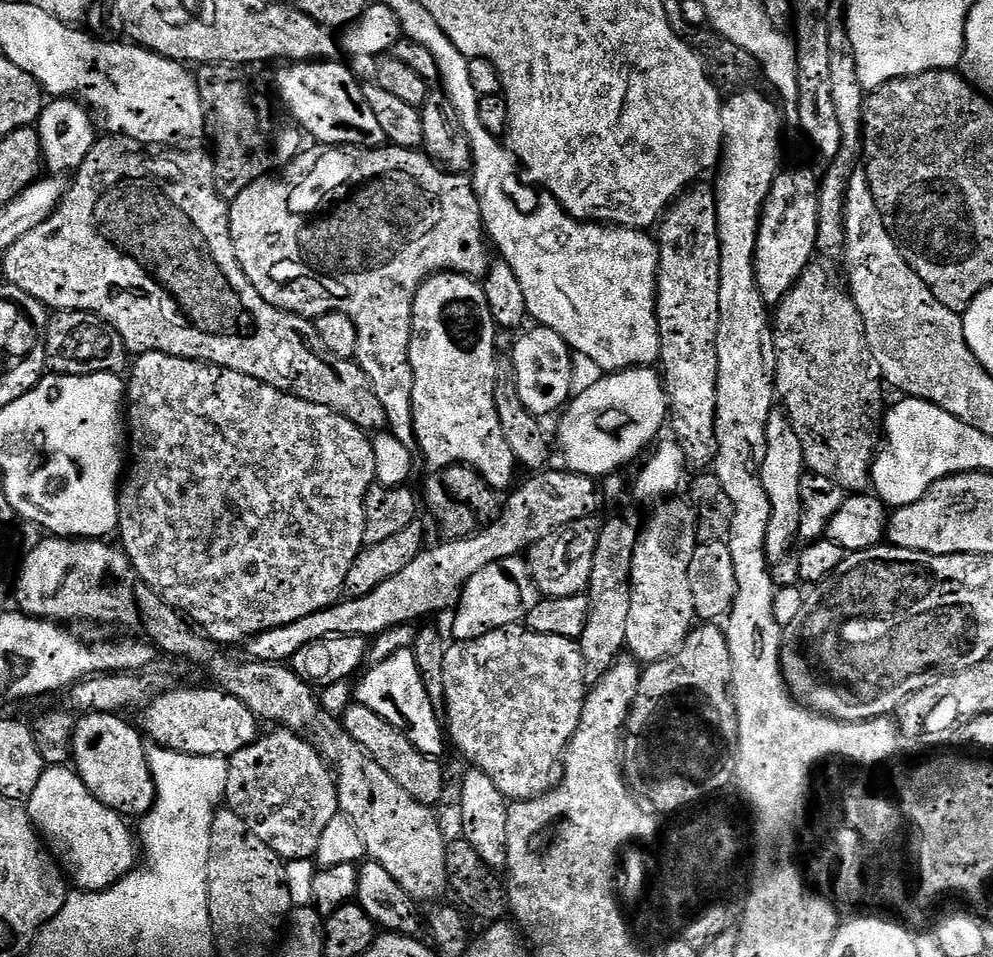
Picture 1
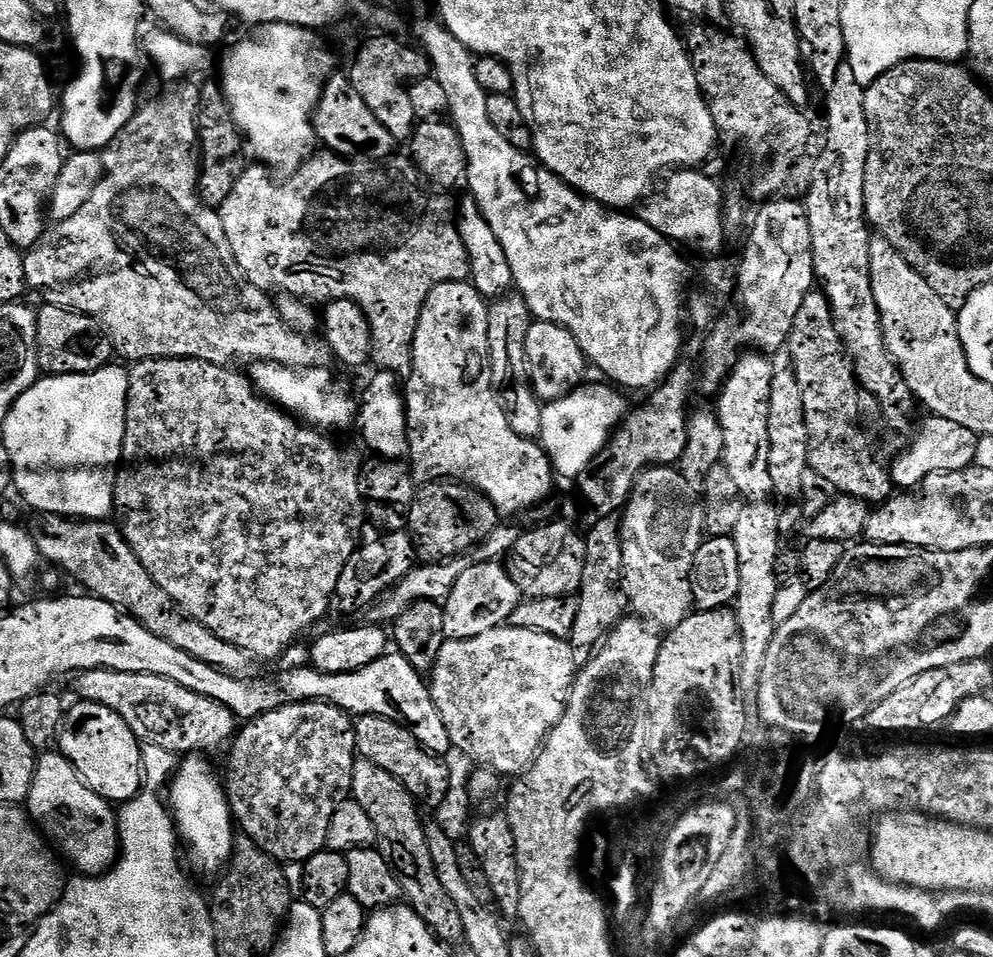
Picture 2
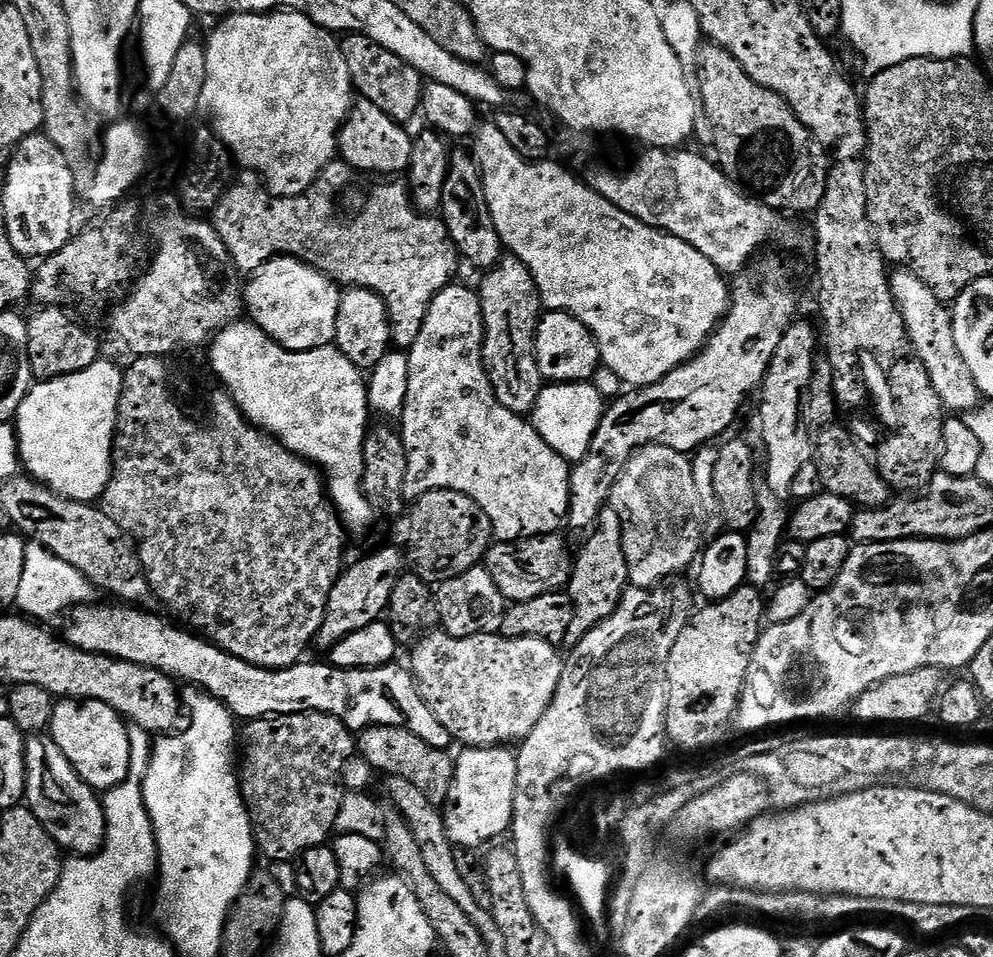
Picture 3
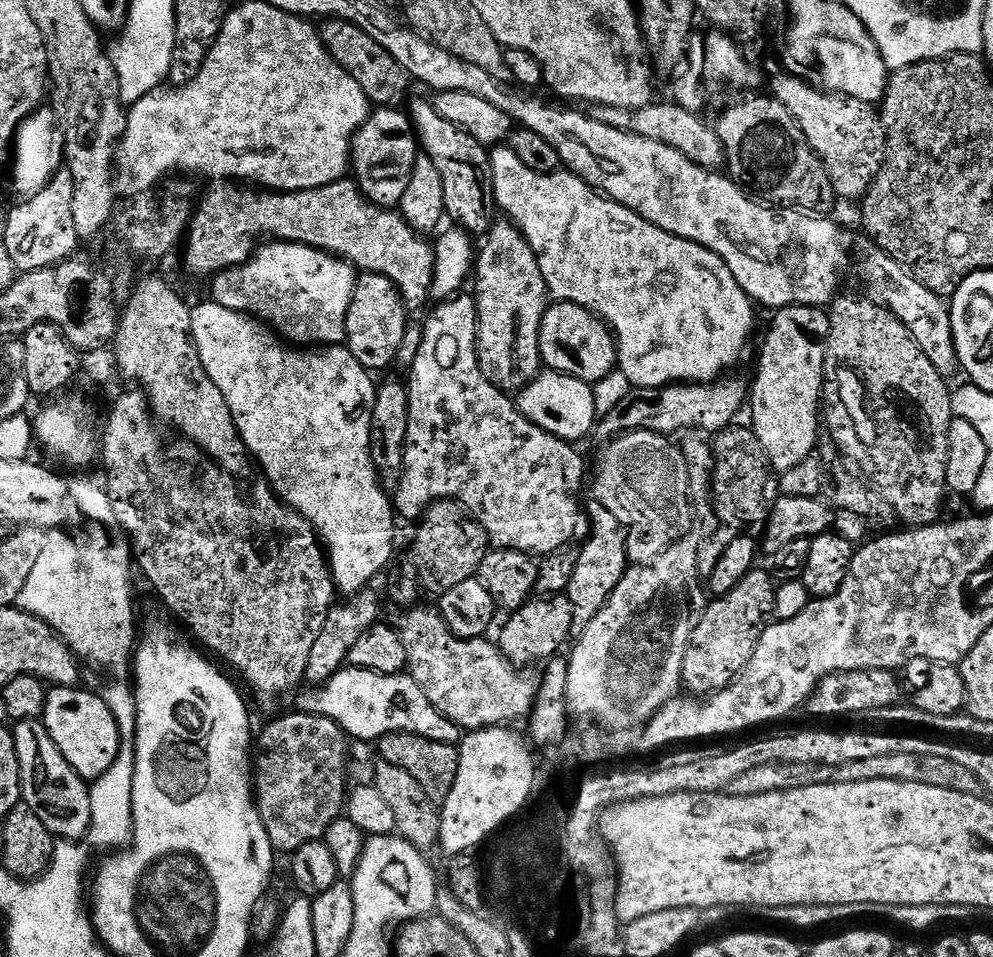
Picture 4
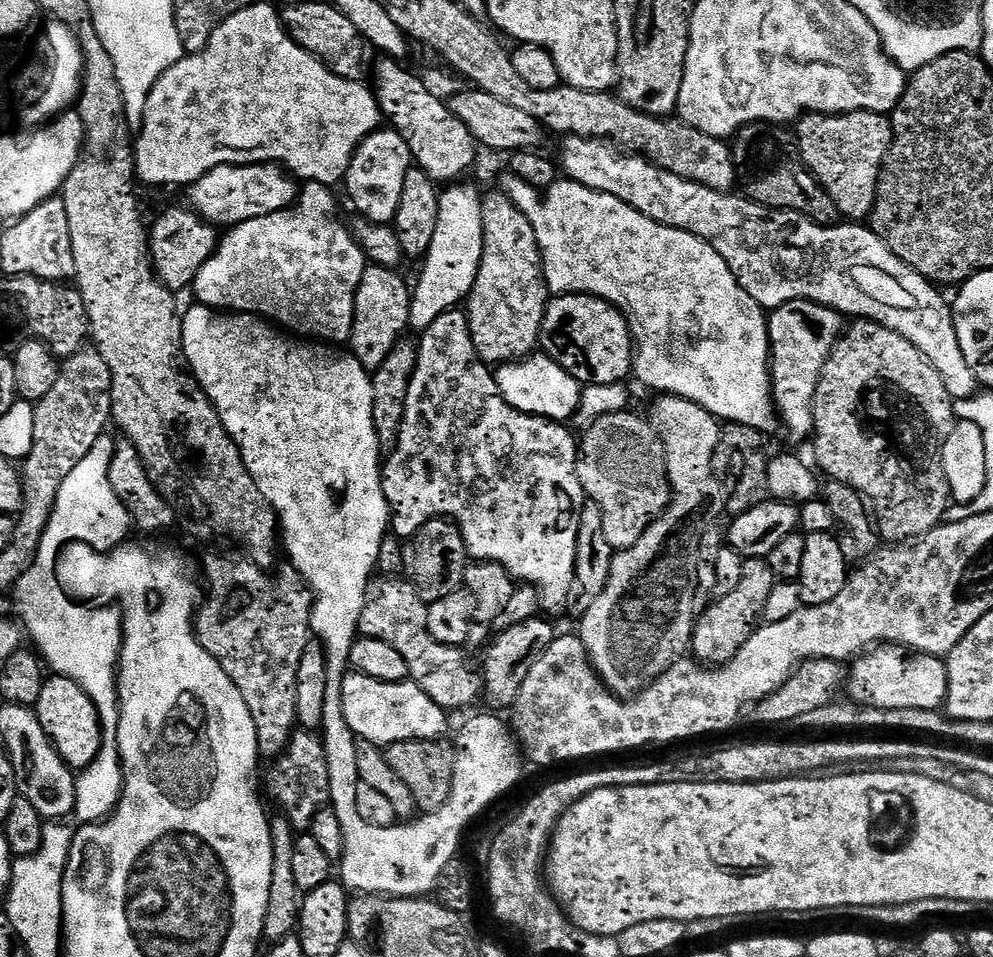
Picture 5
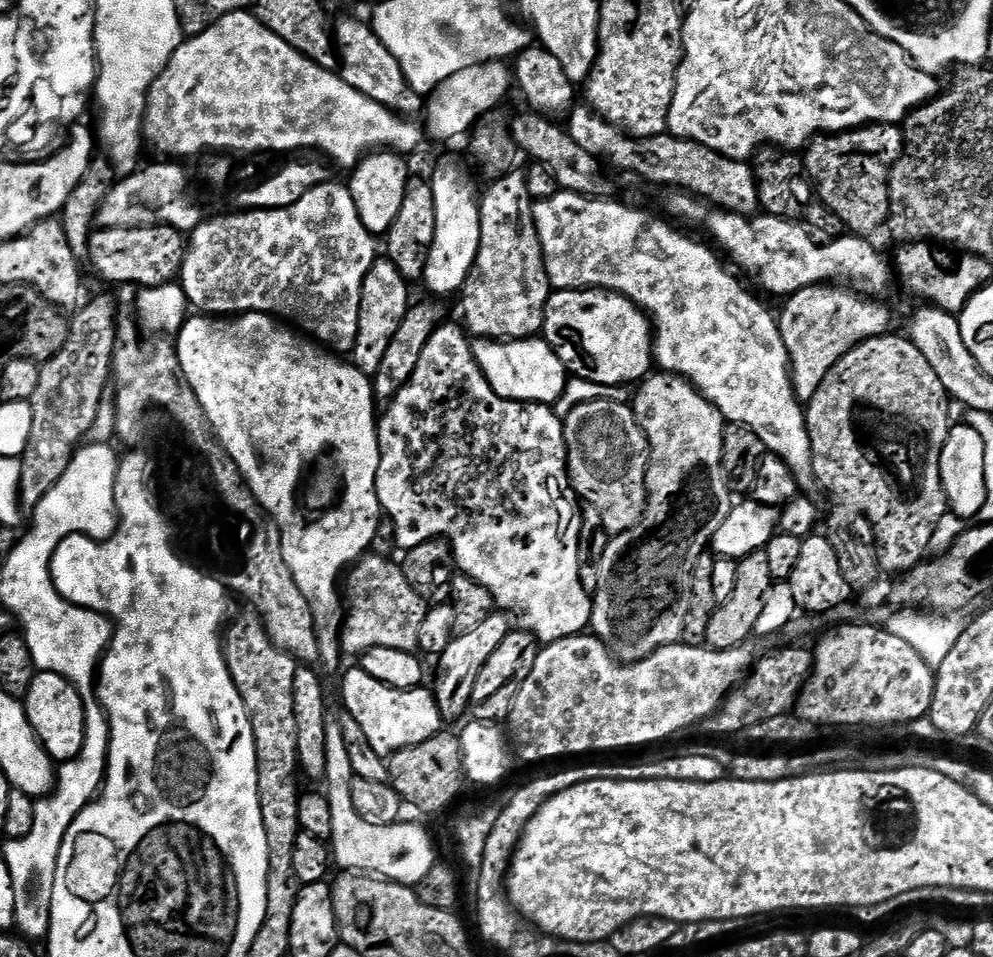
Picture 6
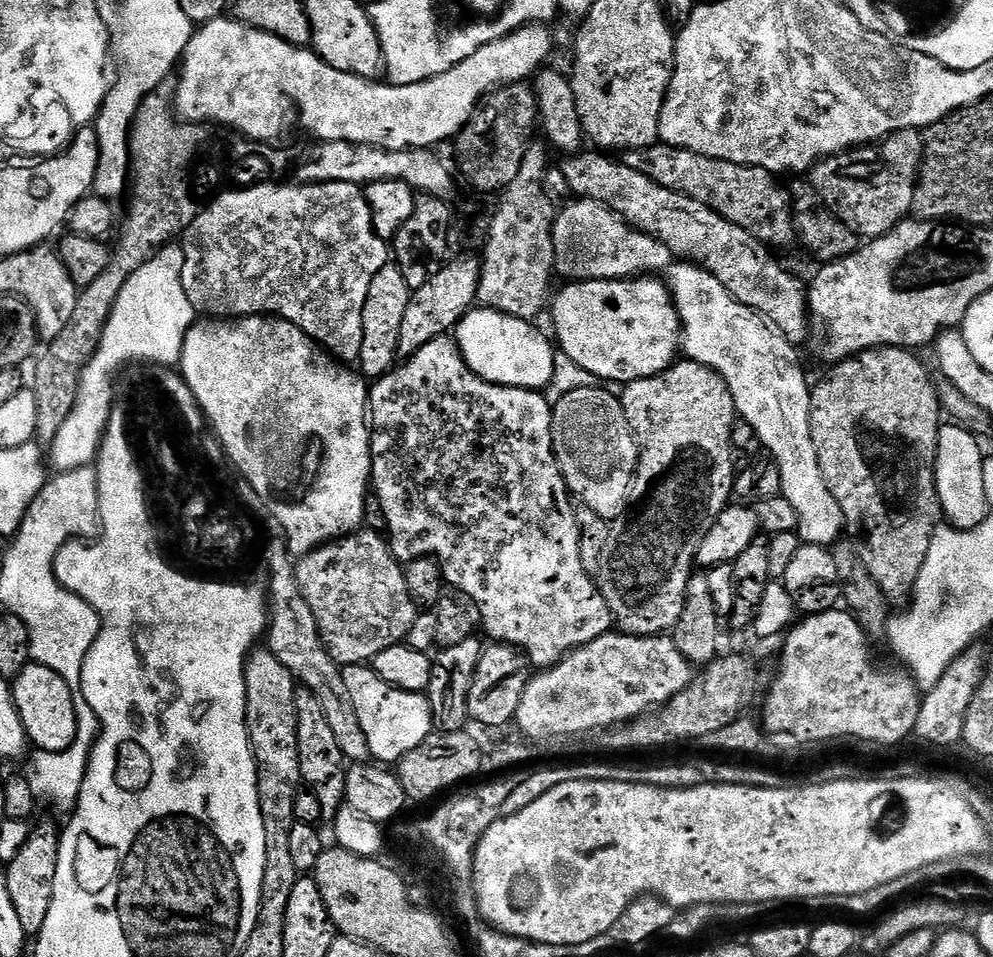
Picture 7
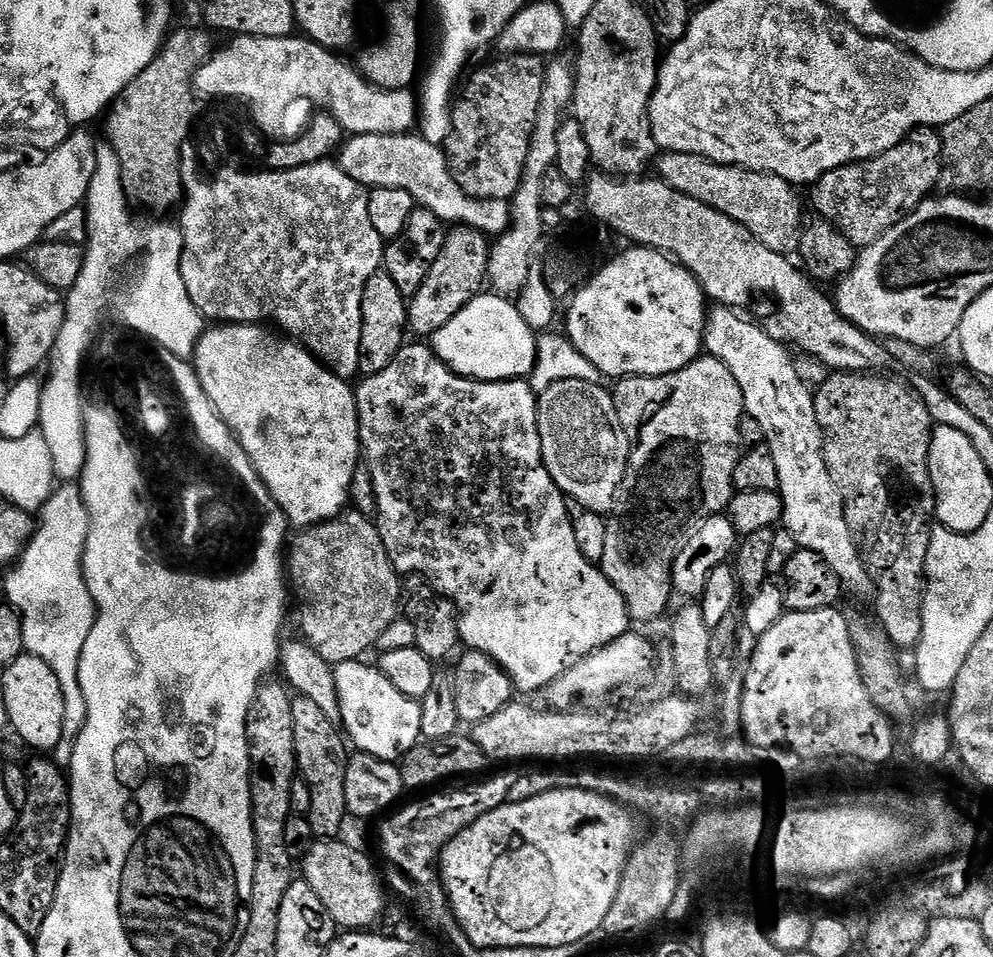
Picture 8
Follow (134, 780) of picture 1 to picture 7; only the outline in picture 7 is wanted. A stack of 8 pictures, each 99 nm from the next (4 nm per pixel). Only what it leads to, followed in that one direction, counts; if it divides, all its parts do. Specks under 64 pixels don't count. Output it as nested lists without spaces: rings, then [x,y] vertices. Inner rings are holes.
[[[29,662],[11,681],[12,697],[18,714],[22,718],[24,732],[40,752],[61,752],[74,742],[76,737],[76,715],[74,698],[70,686],[54,670],[35,662]]]

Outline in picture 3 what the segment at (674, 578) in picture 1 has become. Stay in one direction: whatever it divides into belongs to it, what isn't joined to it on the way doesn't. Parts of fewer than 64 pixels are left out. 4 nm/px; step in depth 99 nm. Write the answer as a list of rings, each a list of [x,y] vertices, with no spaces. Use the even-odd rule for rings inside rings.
[[[648,444],[634,452],[613,484],[610,506],[622,522],[631,587],[663,585],[701,555],[706,521],[702,494],[694,482],[691,459],[678,450]]]

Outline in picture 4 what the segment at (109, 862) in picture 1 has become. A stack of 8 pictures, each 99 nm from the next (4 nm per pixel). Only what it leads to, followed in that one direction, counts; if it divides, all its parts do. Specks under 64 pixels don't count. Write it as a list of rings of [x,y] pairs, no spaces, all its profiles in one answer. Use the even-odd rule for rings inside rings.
[[[40,720],[19,721],[12,728],[12,737],[20,763],[20,795],[23,803],[28,804],[30,810],[34,810],[34,814],[38,814],[38,818],[42,818],[46,830],[50,830],[53,837],[73,842],[83,841],[87,837],[90,827],[89,785],[72,769],[70,762],[66,762],[66,758],[62,758],[62,750],[58,750],[58,746],[54,746],[54,738],[50,738],[46,726]]]

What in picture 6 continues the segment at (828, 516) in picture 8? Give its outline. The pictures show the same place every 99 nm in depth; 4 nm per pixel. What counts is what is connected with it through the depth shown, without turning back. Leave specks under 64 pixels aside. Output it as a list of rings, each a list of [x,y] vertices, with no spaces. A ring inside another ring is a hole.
[[[561,190],[548,200],[535,201],[532,213],[542,242],[546,274],[553,289],[604,288],[634,301],[650,317],[654,329],[654,360],[659,371],[689,380],[716,406],[729,425],[747,428],[771,455],[782,458],[801,489],[813,487],[816,475],[812,469],[808,421],[792,388],[788,351],[780,337],[777,317],[773,313],[771,316],[720,265],[721,257],[711,247],[708,249],[675,232],[667,219],[659,220],[648,212],[627,208],[616,198],[579,196],[576,192]]]

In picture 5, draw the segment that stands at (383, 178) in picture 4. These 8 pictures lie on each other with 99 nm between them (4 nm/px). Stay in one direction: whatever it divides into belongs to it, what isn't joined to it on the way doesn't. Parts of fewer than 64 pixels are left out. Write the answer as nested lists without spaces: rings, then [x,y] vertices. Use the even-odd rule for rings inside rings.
[[[391,126],[381,127],[356,147],[350,166],[342,181],[342,188],[348,191],[348,200],[361,221],[370,224],[388,226],[395,221],[398,210],[398,198],[402,198],[402,186],[406,174],[414,167],[410,146],[400,137],[400,133]]]

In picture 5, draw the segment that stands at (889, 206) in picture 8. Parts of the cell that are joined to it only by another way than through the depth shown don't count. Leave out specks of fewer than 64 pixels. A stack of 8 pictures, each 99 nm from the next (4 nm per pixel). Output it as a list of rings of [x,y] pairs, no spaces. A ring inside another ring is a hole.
[[[841,112],[838,116],[805,114],[795,125],[794,144],[801,162],[824,189],[831,207],[837,208],[844,215],[841,217],[849,221],[867,221],[876,200],[876,180],[892,144],[889,117],[879,112]]]

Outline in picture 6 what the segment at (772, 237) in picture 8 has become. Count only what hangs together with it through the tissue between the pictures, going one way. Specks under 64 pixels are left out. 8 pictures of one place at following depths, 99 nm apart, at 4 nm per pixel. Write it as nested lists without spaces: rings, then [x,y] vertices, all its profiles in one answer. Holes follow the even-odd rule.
[[[576,106],[567,113],[568,136],[586,150],[586,154],[632,176],[641,176],[652,184],[661,184],[667,190],[689,193],[725,212],[737,212],[751,217],[760,208],[760,195],[756,189],[756,175],[751,163],[731,160],[693,140],[683,140],[671,134],[638,138],[621,128],[615,128],[587,106]]]

